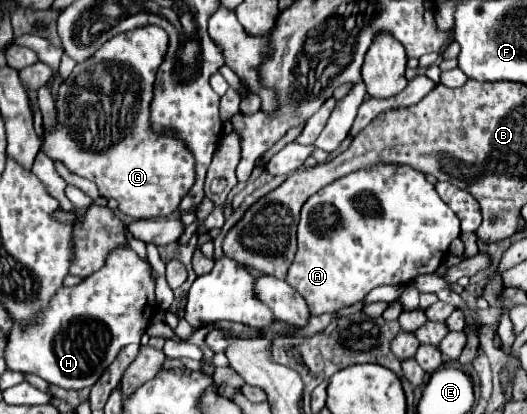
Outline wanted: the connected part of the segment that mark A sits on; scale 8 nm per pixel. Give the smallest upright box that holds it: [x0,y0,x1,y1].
[286,164,458,316]

